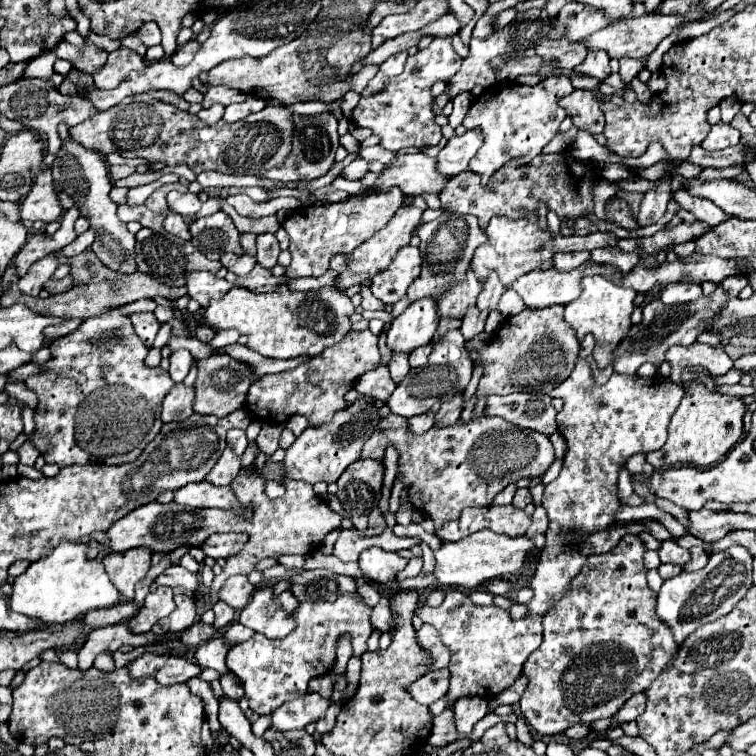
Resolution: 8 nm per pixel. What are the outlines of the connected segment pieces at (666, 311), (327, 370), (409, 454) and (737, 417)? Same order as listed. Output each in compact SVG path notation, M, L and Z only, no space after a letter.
M717 287L711 297L701 297L685 305L665 305L661 299L653 299L643 307L643 321L639 325L633 325L629 335L613 351L613 369L633 375L645 361L651 361L653 365L663 363L667 349L671 349L673 345L693 345L695 339L703 333L707 321L725 305L725 299L727 295L721 287Z
M351 331L343 341L325 349L325 353L301 363L297 369L289 369L275 375L265 375L249 387L247 407L261 421L277 421L283 423L291 415L307 415L311 425L329 423L333 413L345 409L347 401L343 395L355 385L357 377L369 369L375 369L381 359L377 337L365 331Z
M387 415L379 429L365 441L361 459L383 459L383 451L387 443L395 443L399 449L399 473L403 475L405 489L401 493L401 499L409 499L415 509L425 509L429 505L429 515L435 525L443 525L445 521L457 519L461 509L465 507L489 507L493 497L503 491L509 483L515 483L519 477L541 477L551 463L555 461L553 445L547 435L541 435L531 429L519 429L515 425L509 425L507 421L499 417L485 417L481 415L479 419L473 417L469 425L453 425L453 427L443 427L443 429L429 429L427 433L419 437L409 437L407 435L407 419L397 417L397 415Z
M691 383L685 391L685 397L681 399L677 411L671 417L669 423L669 437L667 443L647 455L647 461L657 469L669 469L669 467L709 467L713 463L719 463L725 453L739 441L743 433L743 415L747 407L737 399L721 393L709 393L705 385Z

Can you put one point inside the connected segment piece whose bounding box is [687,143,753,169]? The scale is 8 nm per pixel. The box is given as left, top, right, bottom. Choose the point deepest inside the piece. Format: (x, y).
(732, 155)

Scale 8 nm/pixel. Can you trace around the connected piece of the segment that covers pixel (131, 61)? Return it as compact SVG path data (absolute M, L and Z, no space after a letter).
M119 47L109 53L109 59L101 71L93 75L97 89L113 89L117 87L131 71L145 69L145 59L127 47Z

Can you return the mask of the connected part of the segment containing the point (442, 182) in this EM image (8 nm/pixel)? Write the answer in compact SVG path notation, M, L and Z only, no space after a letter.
M401 153L395 157L393 165L381 173L375 181L377 189L391 189L399 187L405 195L423 195L433 193L439 195L441 189L447 185L449 177L437 173L437 159L425 153L407 155Z

